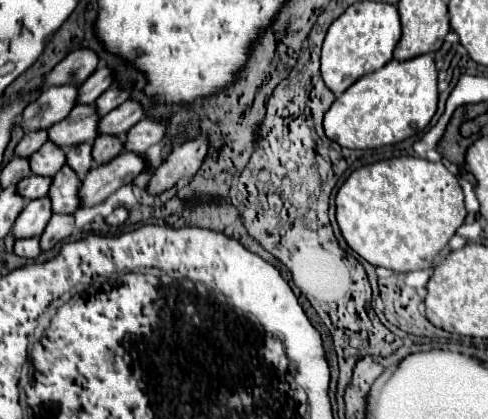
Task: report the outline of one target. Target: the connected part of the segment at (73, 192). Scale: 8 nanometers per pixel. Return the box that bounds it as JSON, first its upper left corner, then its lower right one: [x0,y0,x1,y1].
[49,166,81,214]

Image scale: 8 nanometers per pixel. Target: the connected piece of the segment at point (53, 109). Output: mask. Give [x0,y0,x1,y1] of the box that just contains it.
[21,84,79,130]

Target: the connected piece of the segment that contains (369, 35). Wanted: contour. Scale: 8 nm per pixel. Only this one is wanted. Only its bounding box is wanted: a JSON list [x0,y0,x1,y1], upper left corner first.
[321,2,401,96]

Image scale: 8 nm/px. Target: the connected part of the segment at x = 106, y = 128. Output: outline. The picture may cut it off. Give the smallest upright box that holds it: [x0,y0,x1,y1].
[99,100,145,134]

